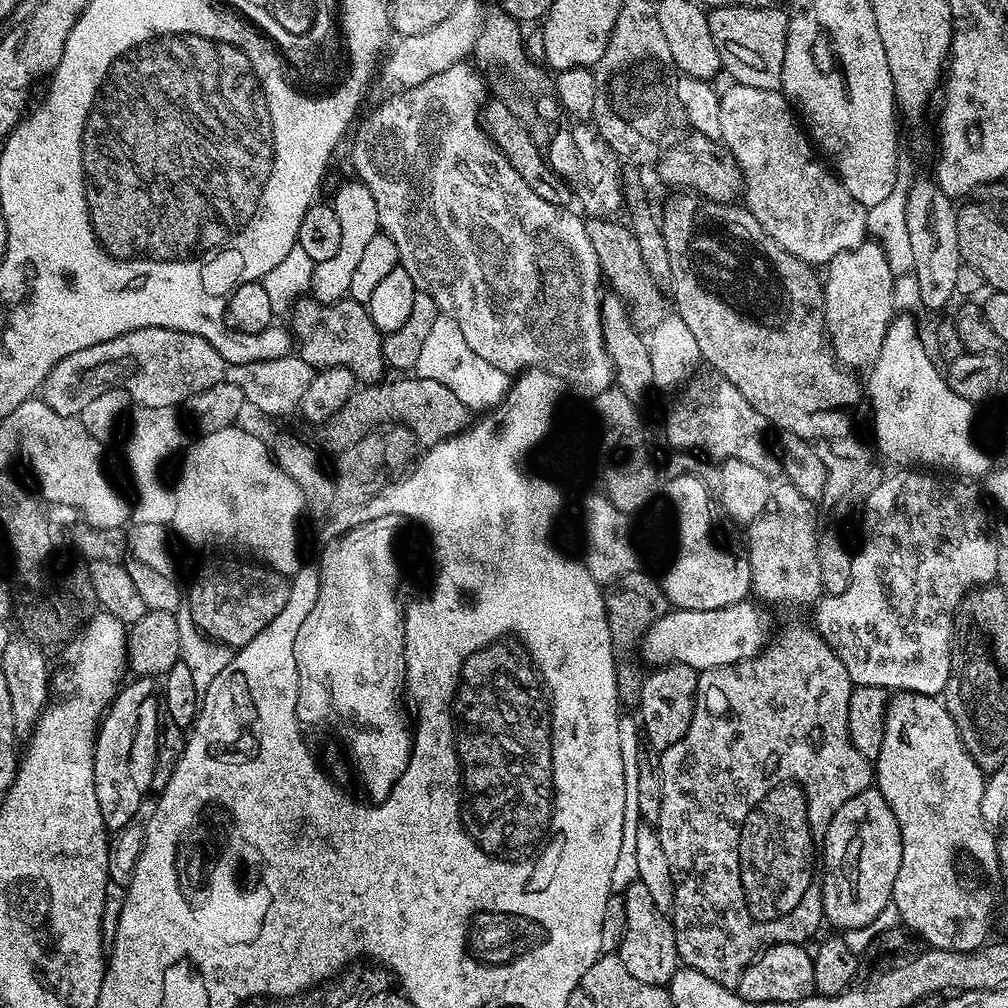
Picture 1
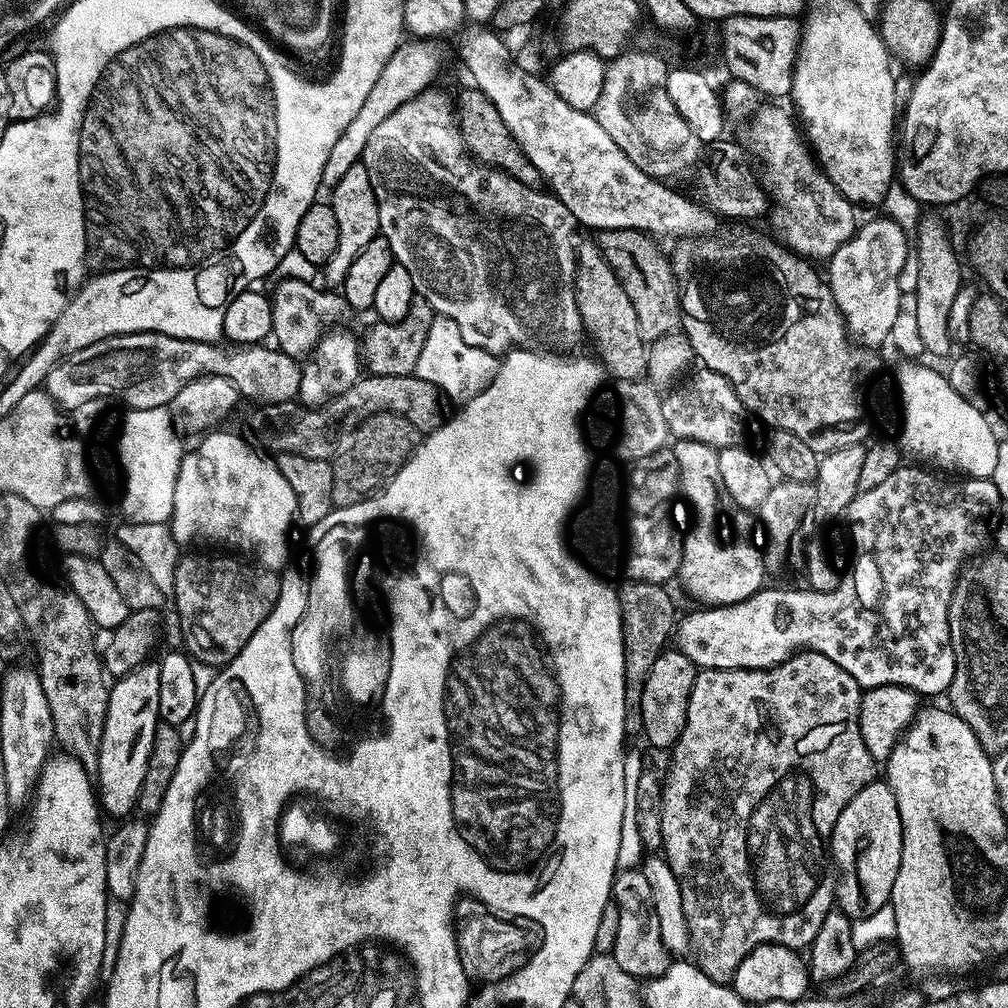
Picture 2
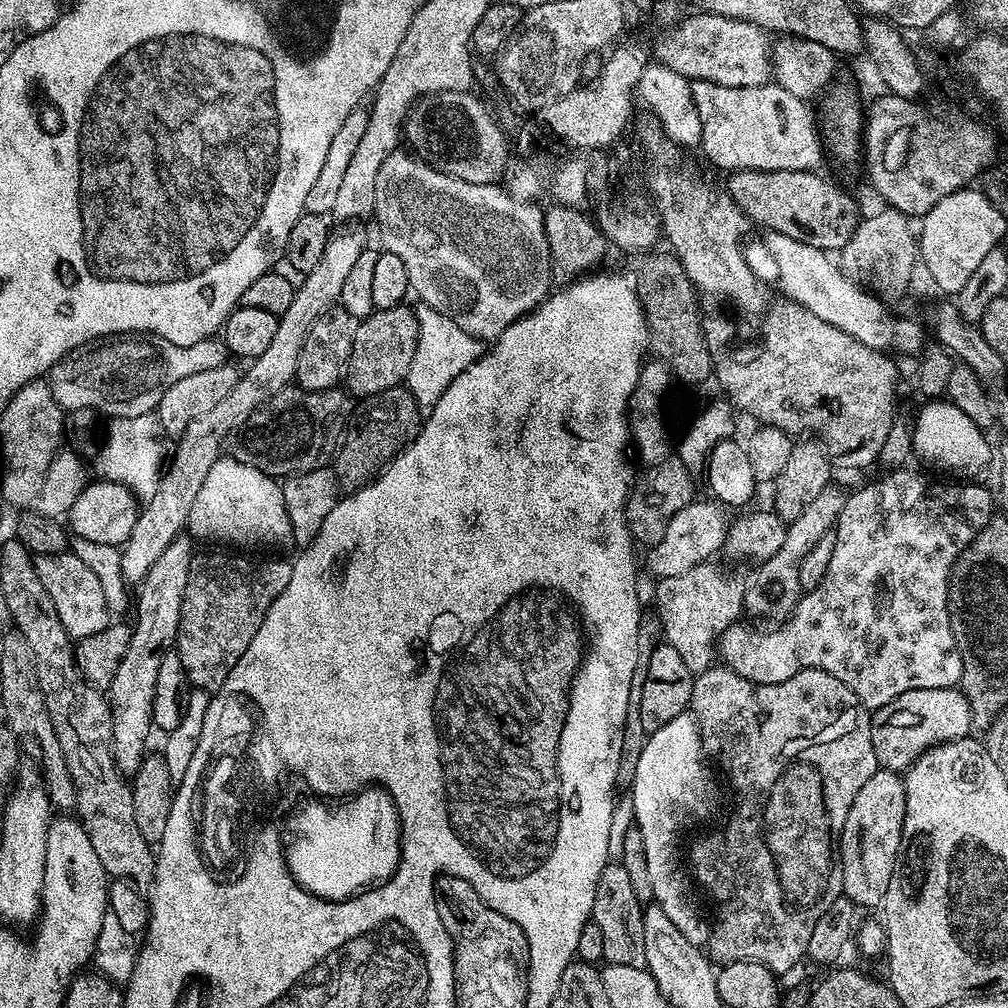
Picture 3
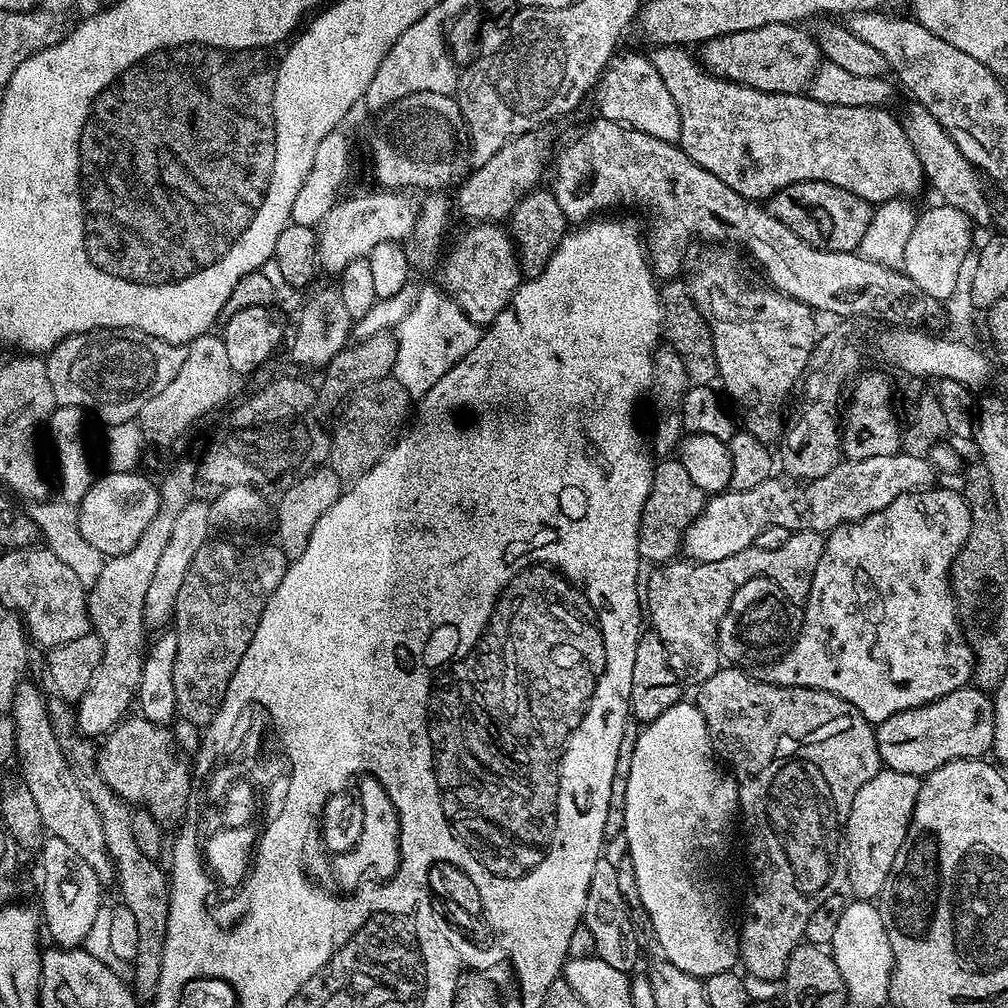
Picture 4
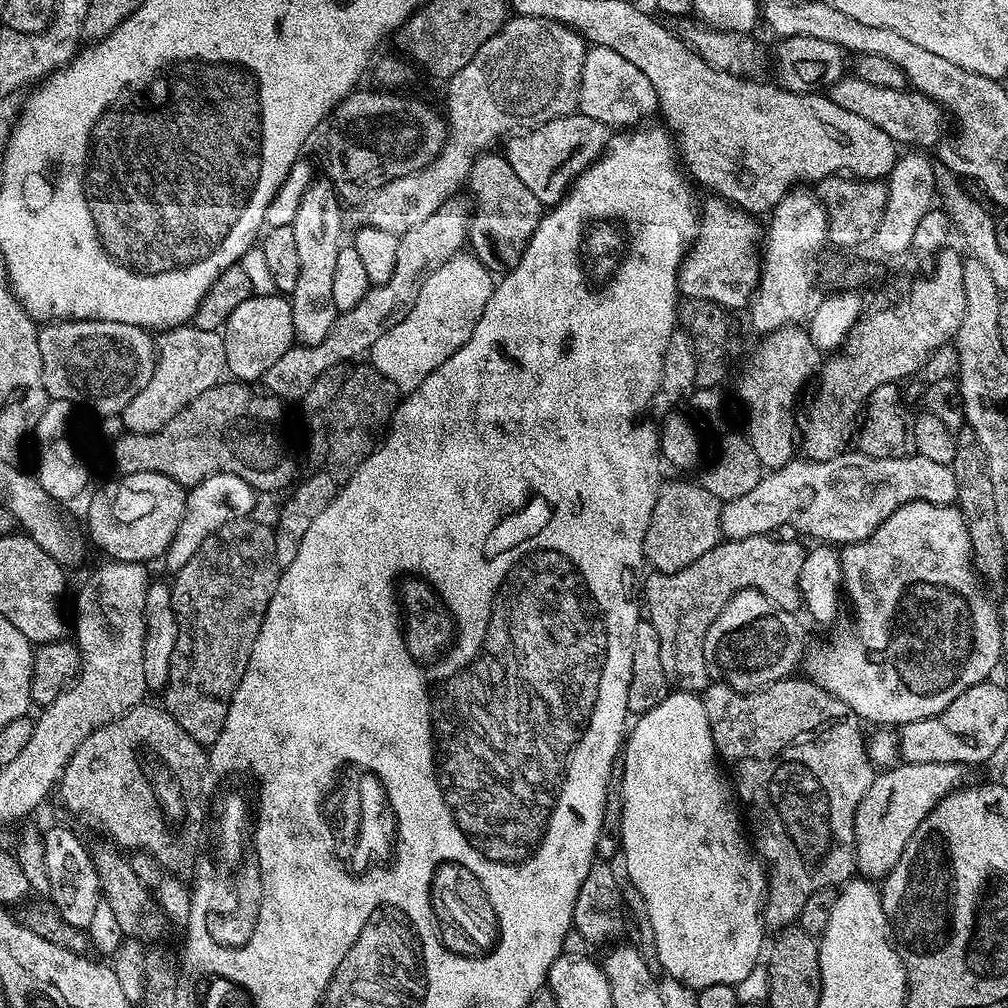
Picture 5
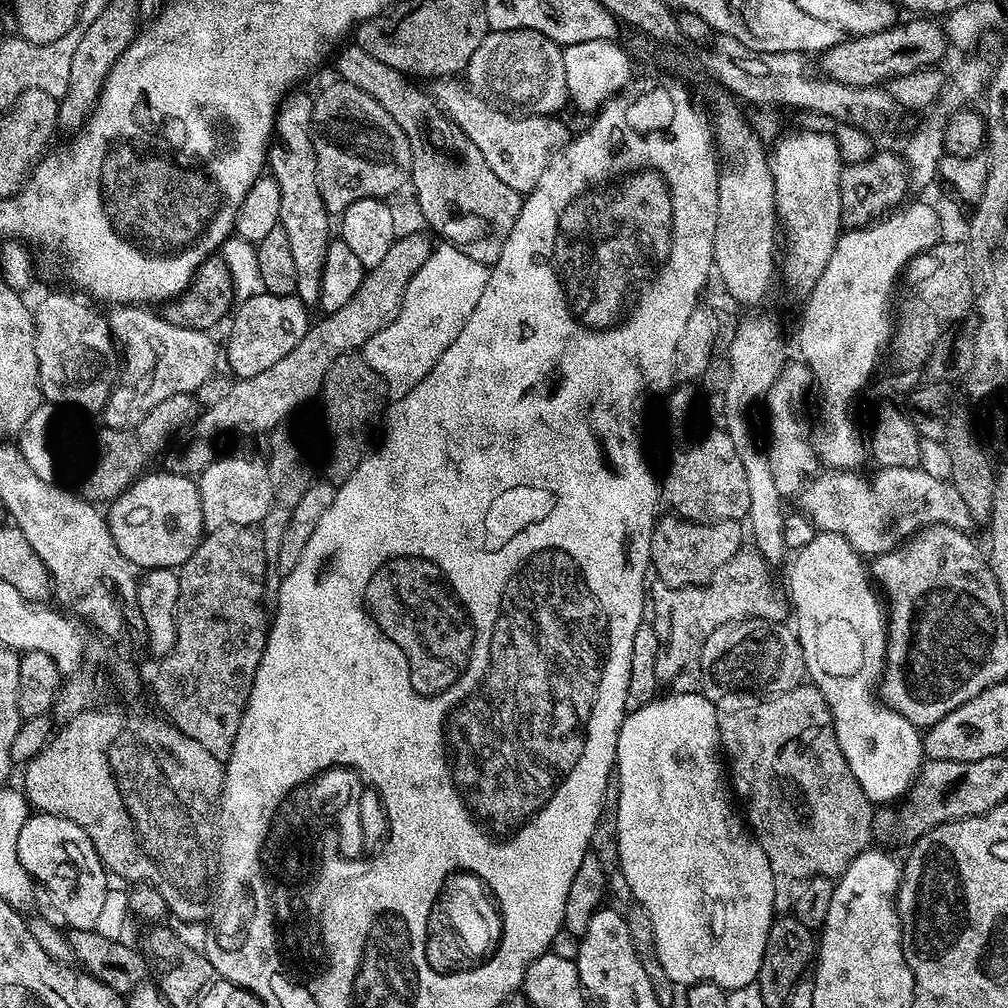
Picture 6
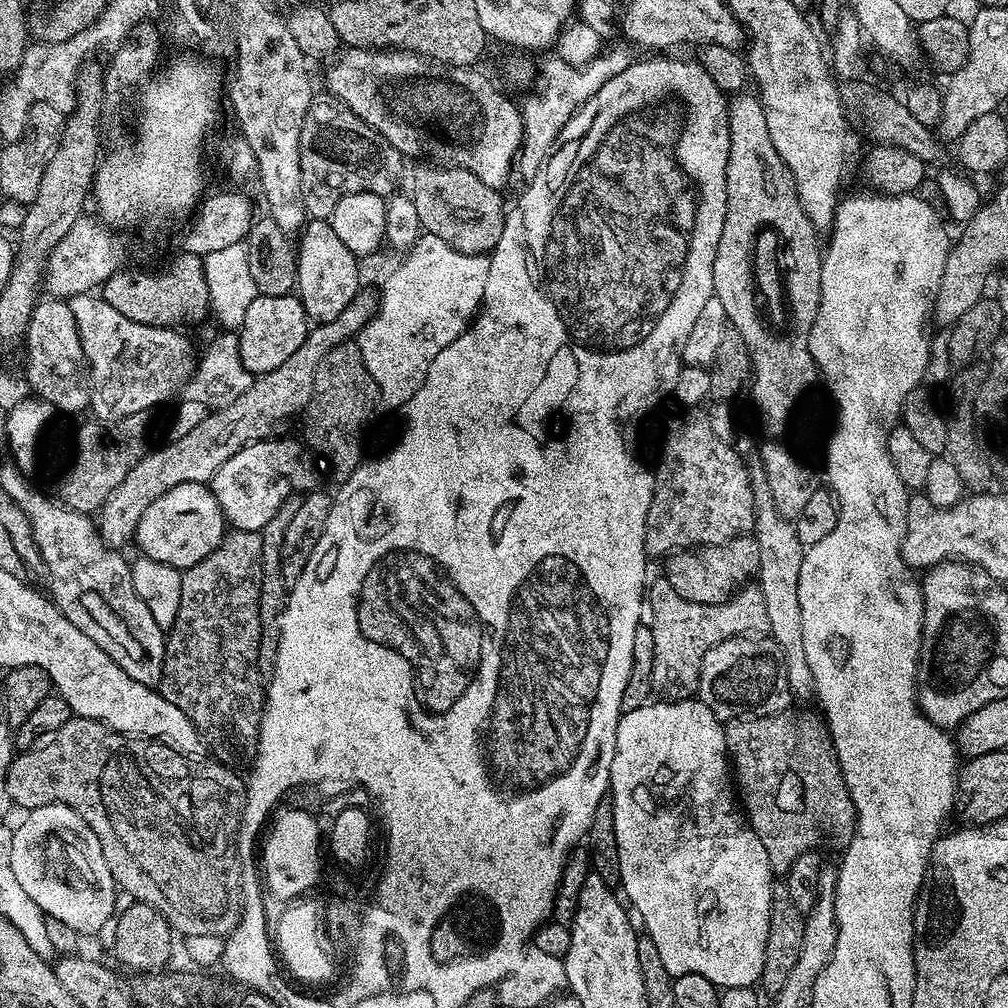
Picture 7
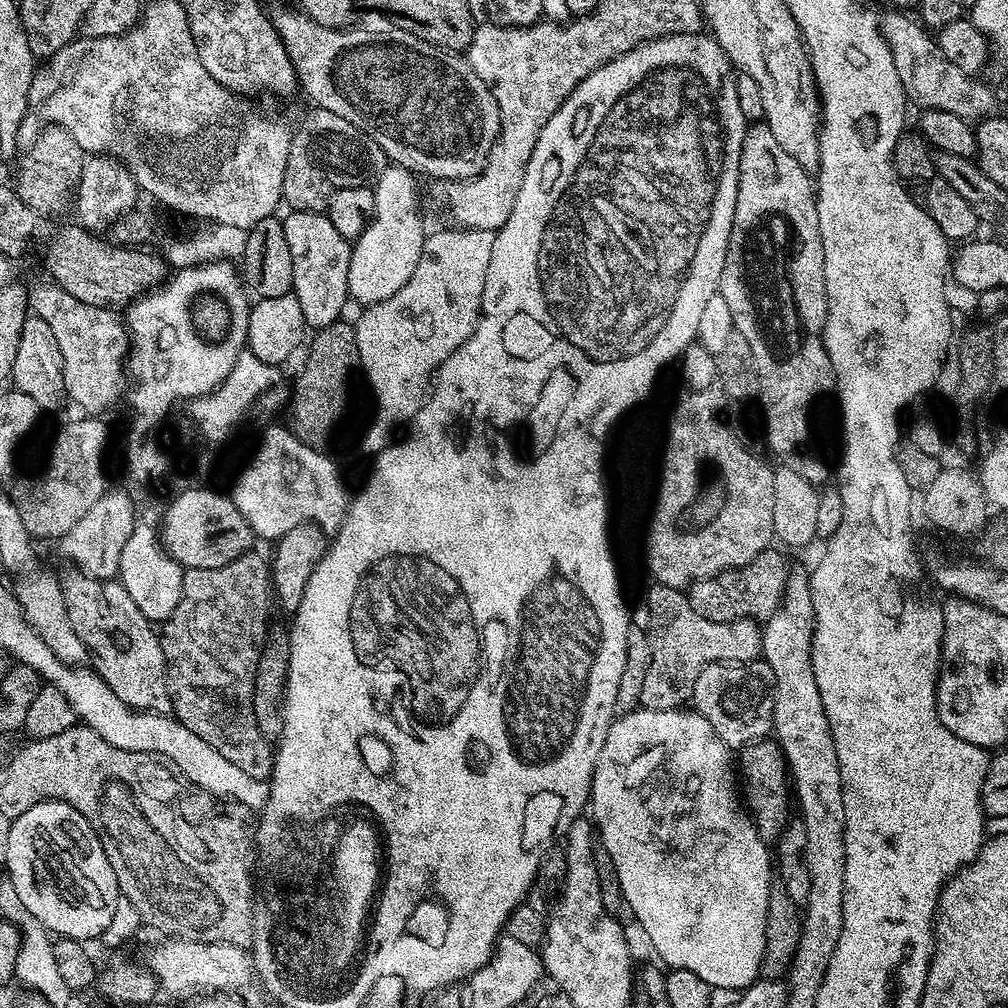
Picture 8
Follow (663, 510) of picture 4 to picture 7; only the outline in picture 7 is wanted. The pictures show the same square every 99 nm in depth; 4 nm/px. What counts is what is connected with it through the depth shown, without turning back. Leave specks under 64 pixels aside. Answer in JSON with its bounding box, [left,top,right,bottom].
[666,535,760,604]

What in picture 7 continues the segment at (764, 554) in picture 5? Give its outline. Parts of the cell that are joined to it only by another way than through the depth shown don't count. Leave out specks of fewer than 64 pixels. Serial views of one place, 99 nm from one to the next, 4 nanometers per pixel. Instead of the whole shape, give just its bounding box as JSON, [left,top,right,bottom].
[646,578,768,701]

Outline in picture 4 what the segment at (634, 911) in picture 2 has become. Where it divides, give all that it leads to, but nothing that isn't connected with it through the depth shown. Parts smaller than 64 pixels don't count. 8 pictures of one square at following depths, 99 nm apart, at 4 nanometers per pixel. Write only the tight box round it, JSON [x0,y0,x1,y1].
[581,856,642,973]

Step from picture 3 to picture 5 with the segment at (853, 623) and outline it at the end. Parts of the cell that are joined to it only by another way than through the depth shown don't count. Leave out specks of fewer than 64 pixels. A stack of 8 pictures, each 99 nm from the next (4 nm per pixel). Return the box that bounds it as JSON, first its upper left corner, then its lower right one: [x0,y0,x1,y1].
[802,500,1005,726]

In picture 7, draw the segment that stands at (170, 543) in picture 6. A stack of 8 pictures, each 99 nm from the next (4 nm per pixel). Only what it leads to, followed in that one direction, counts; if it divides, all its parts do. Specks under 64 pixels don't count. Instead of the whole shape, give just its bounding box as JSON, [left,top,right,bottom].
[134,482,227,572]

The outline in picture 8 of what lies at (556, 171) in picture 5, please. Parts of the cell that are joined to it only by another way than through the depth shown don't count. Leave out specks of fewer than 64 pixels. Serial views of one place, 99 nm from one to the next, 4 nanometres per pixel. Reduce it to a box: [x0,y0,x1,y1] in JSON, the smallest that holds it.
[272,11,500,182]

